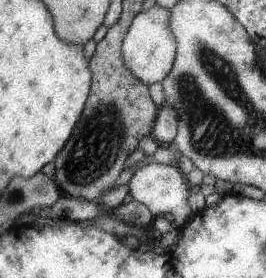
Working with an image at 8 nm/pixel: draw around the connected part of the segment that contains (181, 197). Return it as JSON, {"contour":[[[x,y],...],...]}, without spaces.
{"contour":[[[147,163],[140,167],[133,175],[129,182],[129,196],[137,202],[146,205],[154,218],[165,214],[172,214],[173,222],[178,228],[186,223],[186,220],[192,218],[192,208],[188,204],[188,196],[190,196],[190,186],[184,178],[184,174],[176,168],[168,164]]]}

